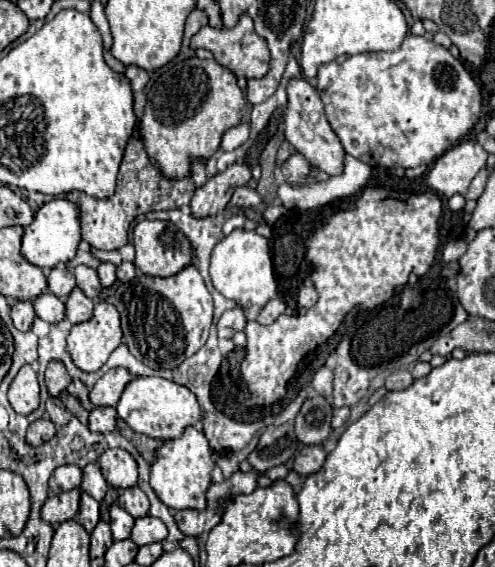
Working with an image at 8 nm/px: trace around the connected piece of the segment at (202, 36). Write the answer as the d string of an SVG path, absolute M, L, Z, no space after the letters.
M240 16L238 24L234 28L222 28L216 30L212 26L204 26L200 28L192 38L190 38L190 48L206 48L214 54L214 58L224 64L228 70L232 70L236 76L246 76L250 78L260 78L268 72L268 60L270 60L270 52L268 52L268 44L264 44L264 40L260 40L260 36L256 36L254 32L254 24L250 16Z

